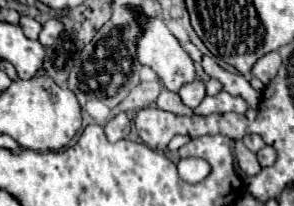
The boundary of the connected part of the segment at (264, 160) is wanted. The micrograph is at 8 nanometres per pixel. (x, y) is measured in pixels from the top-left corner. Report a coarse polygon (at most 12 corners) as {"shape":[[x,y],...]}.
{"shape":[[271,146],[257,152],[261,166],[271,166],[277,154]]}

